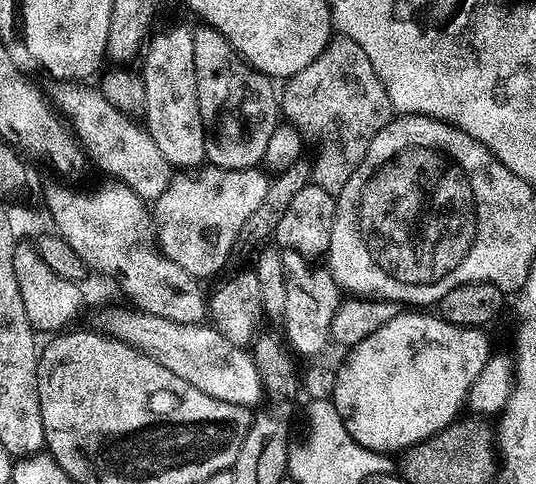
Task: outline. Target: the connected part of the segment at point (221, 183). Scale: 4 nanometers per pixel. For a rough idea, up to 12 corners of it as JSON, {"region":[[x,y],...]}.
{"region":[[205,163],[151,209],[161,252],[193,277],[228,263],[270,174]]}

